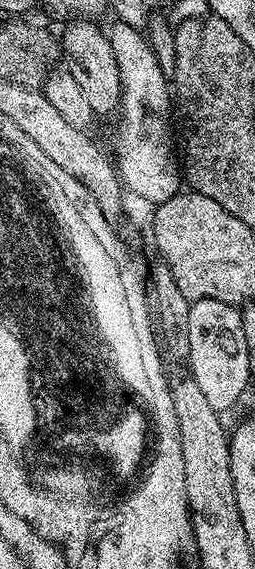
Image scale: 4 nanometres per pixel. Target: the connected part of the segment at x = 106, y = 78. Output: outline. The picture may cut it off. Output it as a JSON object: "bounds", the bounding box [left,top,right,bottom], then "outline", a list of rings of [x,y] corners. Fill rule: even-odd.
{"bounds":[60,18,122,116],"outline":[[[75,18],[65,25],[66,32],[61,32],[60,42],[64,56],[64,67],[72,73],[76,85],[92,105],[95,116],[110,115],[122,105],[122,86],[120,85],[120,65],[116,65],[116,53],[112,53],[110,36],[97,27],[97,22],[89,18]]]}

